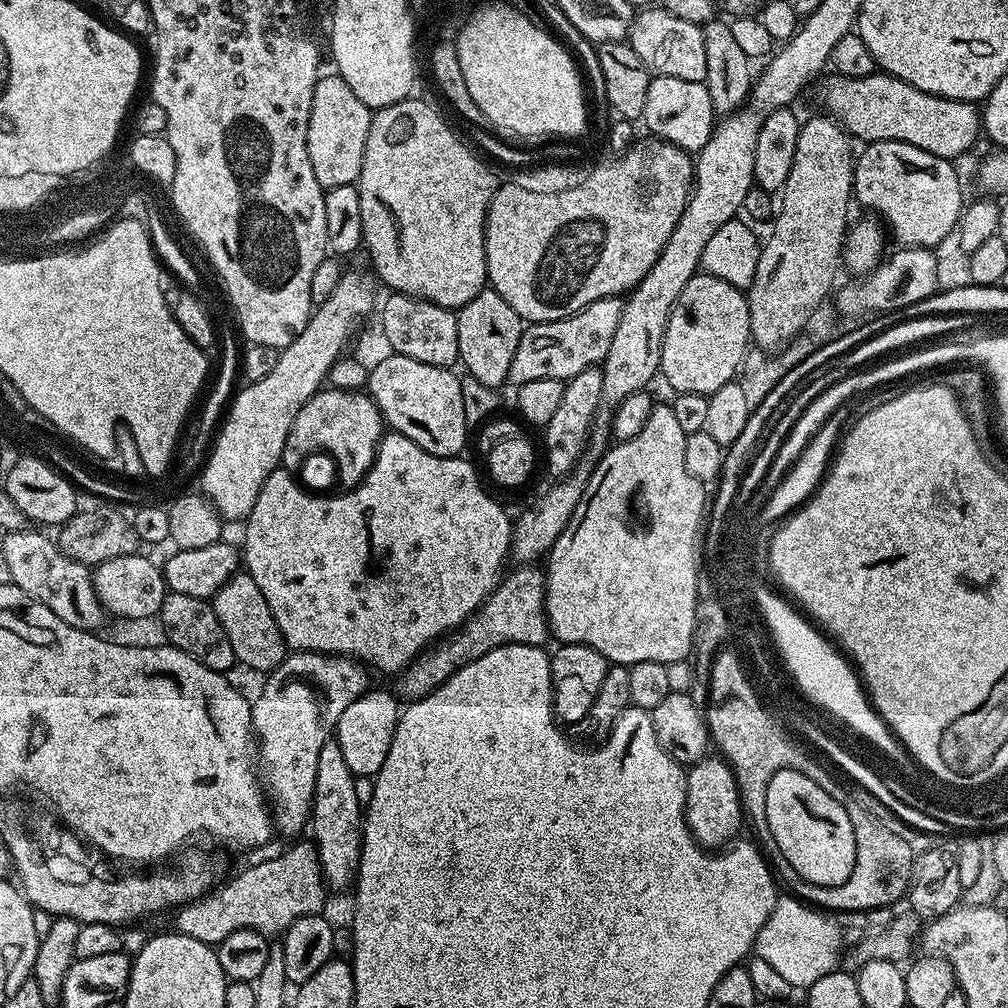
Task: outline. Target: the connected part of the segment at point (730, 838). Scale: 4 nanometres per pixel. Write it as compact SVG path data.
M709 754L687 769L684 817L692 837L705 850L723 849L739 837L736 835L740 832L740 818L742 822L740 791L732 766L727 760L719 755Z

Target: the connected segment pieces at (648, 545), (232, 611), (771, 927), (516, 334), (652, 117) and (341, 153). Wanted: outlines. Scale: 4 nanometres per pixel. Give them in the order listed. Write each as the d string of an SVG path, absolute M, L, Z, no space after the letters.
M660 402L653 403L652 413L650 418L646 418L646 426L642 426L642 431L639 434L634 434L634 438L629 440L621 440L619 442L613 443L611 447L607 449L599 457L600 460L591 469L590 475L588 477L588 485L584 487L584 493L582 498L578 502L578 506L574 510L574 514L570 518L570 522L562 530L562 534L554 542L552 551L548 553L546 557L546 594L544 595L544 612L548 615L548 630L553 637L557 636L557 641L560 644L585 644L590 646L594 650L598 650L598 654L602 654L613 664L627 664L629 666L637 664L638 662L662 662L663 664L670 665L672 663L678 663L680 661L687 661L689 659L690 653L692 651L692 639L695 638L695 612L696 612L696 601L699 598L698 590L698 572L695 569L695 564L698 561L698 541L702 536L702 525L706 520L706 507L704 508L704 503L707 502L708 496L706 493L705 485L698 482L698 478L694 478L690 474L690 470L686 470L686 438L688 433L682 430L682 425L678 423L676 415L674 415L674 410L672 409L671 403Z
M237 572L219 588L212 598L212 605L218 622L230 639L236 661L239 664L269 673L276 669L288 655L288 647L274 616L270 614L270 606L266 603L258 584L247 572Z
M780 894L776 905L758 932L755 955L762 957L776 973L782 974L793 989L806 990L818 978L837 971L841 967L840 955L844 952L845 933L835 919L815 907L809 906L791 894Z
M491 290L479 292L470 298L470 302L456 312L456 321L459 363L464 364L463 371L486 386L499 389L500 383L508 380L510 362L514 362L514 353L518 350L518 342L526 327L525 321L514 310L510 310L508 303L498 293Z
M653 75L650 90L646 90L642 124L657 140L667 140L689 154L699 152L702 146L706 146L714 127L714 111L706 84L686 82L686 78Z
M338 74L321 75L314 86L314 102L310 106L310 122L306 130L306 150L310 154L310 167L314 169L314 178L318 178L321 188L327 190L334 186L356 184L362 174L362 154L366 154L366 134L370 134L370 122L373 109L364 105L362 98L346 86Z

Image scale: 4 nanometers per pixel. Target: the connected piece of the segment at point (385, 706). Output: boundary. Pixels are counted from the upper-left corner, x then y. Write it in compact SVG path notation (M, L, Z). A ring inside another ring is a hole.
M369 690L346 710L342 710L342 718L338 718L334 739L346 757L346 766L350 766L353 776L357 778L375 777L386 762L386 754L390 754L390 742L396 733L396 724L400 721L401 709L396 708L396 700L388 692Z

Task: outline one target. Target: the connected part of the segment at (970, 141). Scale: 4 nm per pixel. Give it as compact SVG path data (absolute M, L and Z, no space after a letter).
M883 70L871 72L866 78L846 78L835 74L820 88L820 100L824 103L823 111L845 129L849 137L860 142L874 140L893 140L894 142L910 142L910 146L918 146L926 150L926 154L934 154L943 160L955 161L956 156L968 152L982 136L982 112L973 101L947 100L934 94L926 94L926 90L918 90L918 86L910 86L910 82L902 82L902 78L890 76Z

